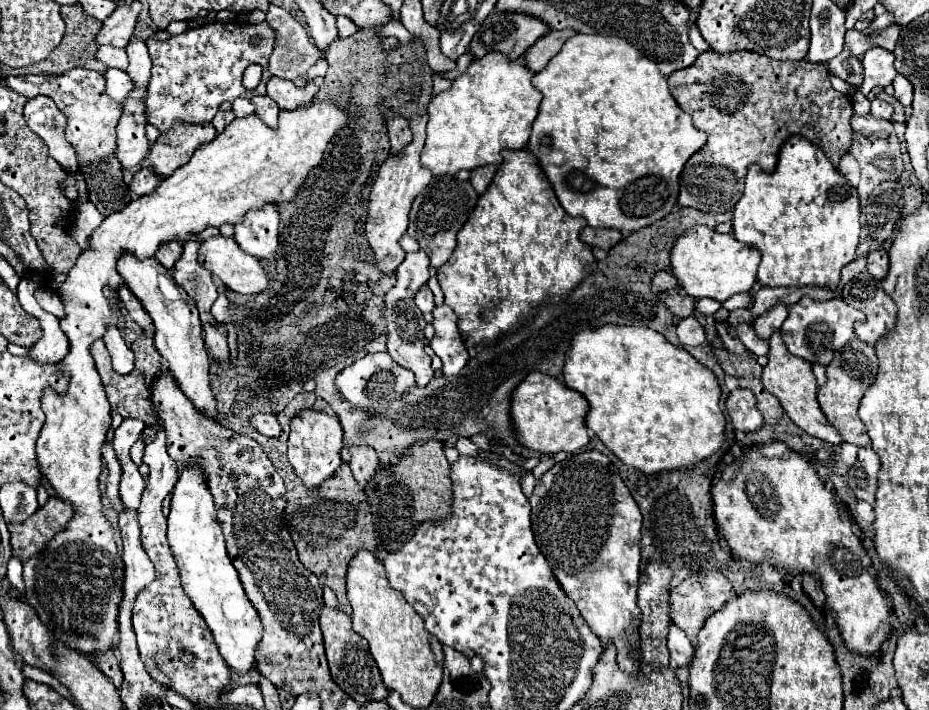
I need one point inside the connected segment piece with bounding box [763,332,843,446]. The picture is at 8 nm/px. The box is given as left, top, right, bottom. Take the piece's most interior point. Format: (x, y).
(788, 377)

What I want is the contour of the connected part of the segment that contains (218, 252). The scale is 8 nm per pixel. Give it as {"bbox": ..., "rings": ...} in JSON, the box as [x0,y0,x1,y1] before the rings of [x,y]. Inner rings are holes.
{"bbox":[199,236,269,294],"rings":[[[211,236],[203,240],[199,246],[199,264],[207,268],[213,276],[217,276],[229,290],[239,294],[259,294],[269,286],[269,276],[263,270],[261,262],[255,256],[243,252],[233,238]]]}

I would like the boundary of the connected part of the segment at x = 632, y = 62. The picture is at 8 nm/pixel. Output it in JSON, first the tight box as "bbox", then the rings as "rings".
{"bbox":[529,34,707,232],"rings":[[[575,34],[573,38],[569,38],[563,44],[561,52],[541,72],[537,72],[533,76],[533,86],[543,94],[543,102],[541,102],[539,114],[533,122],[533,130],[531,130],[531,138],[529,138],[529,150],[539,158],[541,168],[545,170],[549,182],[555,188],[555,194],[557,194],[563,210],[569,216],[585,218],[591,228],[615,228],[615,230],[635,232],[635,230],[641,230],[645,226],[651,226],[653,222],[665,218],[673,210],[673,206],[677,204],[677,194],[679,194],[679,174],[681,174],[685,162],[701,146],[705,146],[707,134],[703,130],[697,130],[691,122],[691,116],[677,106],[675,98],[671,96],[671,92],[667,88],[667,78],[659,72],[655,62],[651,62],[649,58],[639,54],[639,50],[635,46],[627,44],[625,40],[621,40],[617,36]]]}

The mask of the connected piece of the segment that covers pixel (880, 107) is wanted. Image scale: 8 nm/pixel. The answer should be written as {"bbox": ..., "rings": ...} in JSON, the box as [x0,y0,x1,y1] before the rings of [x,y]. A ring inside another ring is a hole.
{"bbox":[871,100,893,118],"rings":[[[871,100],[871,114],[875,114],[875,116],[881,116],[881,118],[891,118],[891,114],[893,114],[893,106],[889,104],[889,102],[883,102],[883,100]]]}

